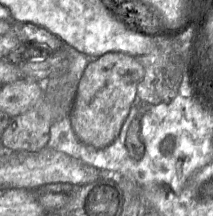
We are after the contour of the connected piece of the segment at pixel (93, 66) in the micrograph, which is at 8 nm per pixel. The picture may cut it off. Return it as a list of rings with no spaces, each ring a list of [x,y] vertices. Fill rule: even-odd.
[[[108,52],[87,64],[78,82],[70,113],[72,128],[78,139],[94,148],[105,148],[119,135],[131,107],[137,101],[137,88],[144,77],[144,68],[133,56]]]

